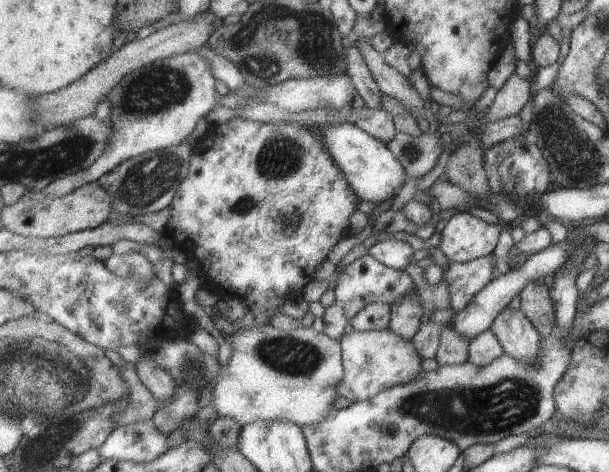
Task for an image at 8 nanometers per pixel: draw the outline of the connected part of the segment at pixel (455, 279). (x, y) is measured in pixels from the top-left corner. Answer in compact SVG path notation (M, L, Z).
M488 255L467 263L451 262L448 259L443 271L442 280L446 282L453 310L464 310L472 297L492 280L494 258Z

